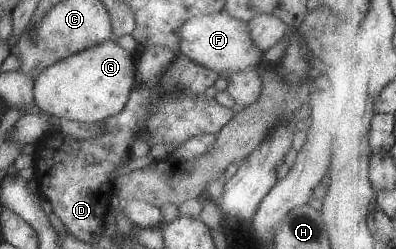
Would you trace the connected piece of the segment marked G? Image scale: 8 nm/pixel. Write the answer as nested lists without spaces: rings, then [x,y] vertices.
[[[114,38],[73,53],[45,67],[35,77],[32,88],[35,110],[80,123],[101,122],[117,115],[126,106],[128,96],[137,84],[133,63],[132,55],[119,47]]]

